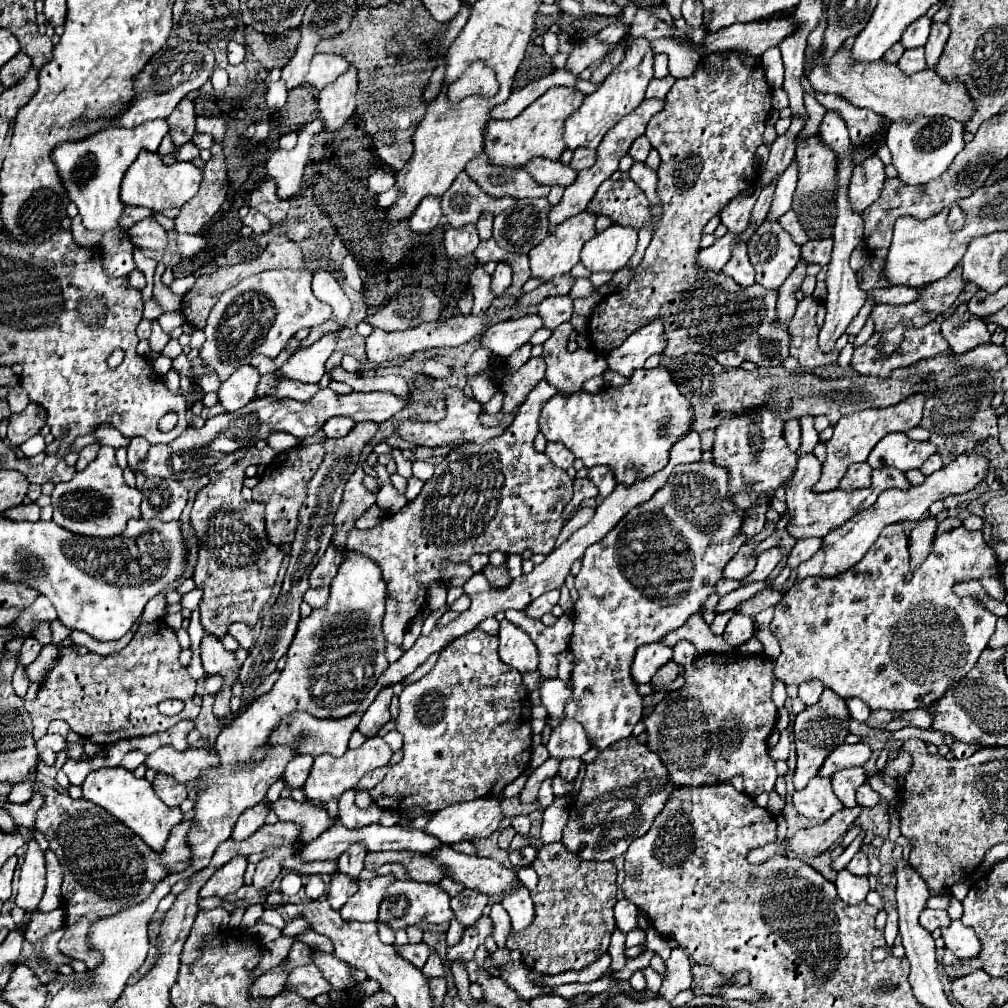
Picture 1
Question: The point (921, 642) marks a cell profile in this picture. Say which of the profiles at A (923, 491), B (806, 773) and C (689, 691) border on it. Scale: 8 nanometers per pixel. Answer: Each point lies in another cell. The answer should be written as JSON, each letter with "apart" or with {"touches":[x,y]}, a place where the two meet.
{"A":{"touches":[857,562]},"B":{"touches":[835,692]},"C":{"touches":[773,670]}}

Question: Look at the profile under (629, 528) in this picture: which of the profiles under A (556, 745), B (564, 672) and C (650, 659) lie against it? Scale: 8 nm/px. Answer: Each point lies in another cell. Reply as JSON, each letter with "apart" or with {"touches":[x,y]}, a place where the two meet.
{"A":{"touches":[581,725]},"B":{"touches":[573,663]},"C":{"touches":[634,657]}}

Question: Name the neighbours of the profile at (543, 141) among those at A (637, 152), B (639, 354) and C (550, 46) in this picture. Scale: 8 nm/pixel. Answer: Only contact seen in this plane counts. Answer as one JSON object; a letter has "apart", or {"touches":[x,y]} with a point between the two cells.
{"A":"apart","B":"apart","C":"apart"}

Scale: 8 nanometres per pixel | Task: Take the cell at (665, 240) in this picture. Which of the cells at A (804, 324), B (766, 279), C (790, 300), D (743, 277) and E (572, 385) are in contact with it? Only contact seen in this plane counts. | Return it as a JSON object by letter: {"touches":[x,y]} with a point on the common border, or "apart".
{"A":{"touches":[790,339]},"B":{"touches":[765,287]},"C":{"touches":[776,310]},"D":{"touches":[735,280]},"E":{"touches":[597,351]}}

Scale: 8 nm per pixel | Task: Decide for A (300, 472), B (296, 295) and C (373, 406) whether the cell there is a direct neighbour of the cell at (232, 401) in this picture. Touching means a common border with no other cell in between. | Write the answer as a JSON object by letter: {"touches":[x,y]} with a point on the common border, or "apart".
{"A":"apart","B":{"touches":[234,371]},"C":{"touches":[243,406]}}

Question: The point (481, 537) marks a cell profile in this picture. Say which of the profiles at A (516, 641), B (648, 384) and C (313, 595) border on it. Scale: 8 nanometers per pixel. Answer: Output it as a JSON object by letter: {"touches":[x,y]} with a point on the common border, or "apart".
{"A":"apart","B":{"touches":[541,410]},"C":{"touches":[321,585]}}

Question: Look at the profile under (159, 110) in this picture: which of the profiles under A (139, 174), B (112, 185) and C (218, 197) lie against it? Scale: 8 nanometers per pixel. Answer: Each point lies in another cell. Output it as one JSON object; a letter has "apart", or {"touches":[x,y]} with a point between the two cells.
{"A":"apart","B":{"touches":[139,124]},"C":"apart"}

